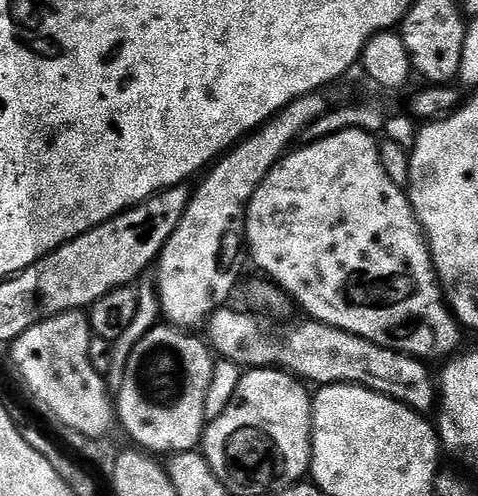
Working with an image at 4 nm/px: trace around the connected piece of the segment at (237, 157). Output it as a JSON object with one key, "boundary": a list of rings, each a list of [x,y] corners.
{"boundary":[[[322,93],[307,94],[304,98],[296,98],[289,103],[286,110],[279,111],[270,122],[263,123],[262,127],[248,133],[238,144],[226,151],[206,171],[207,179],[198,187],[194,187],[191,202],[187,210],[181,216],[173,236],[163,245],[163,251],[159,253],[157,267],[159,266],[159,278],[157,277],[157,289],[162,317],[170,325],[176,328],[202,327],[207,319],[216,310],[226,307],[235,290],[235,281],[239,278],[239,253],[245,250],[245,231],[247,228],[247,205],[257,192],[257,188],[269,176],[271,169],[279,163],[279,159],[292,149],[295,136],[301,134],[311,123],[318,120],[329,108],[329,102],[323,99]]]}

